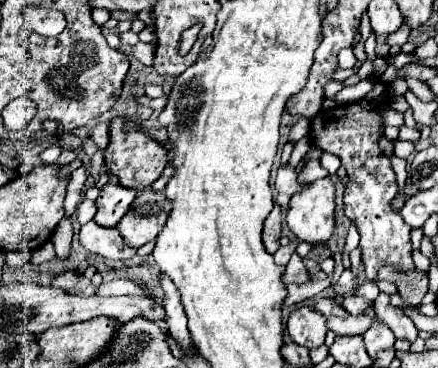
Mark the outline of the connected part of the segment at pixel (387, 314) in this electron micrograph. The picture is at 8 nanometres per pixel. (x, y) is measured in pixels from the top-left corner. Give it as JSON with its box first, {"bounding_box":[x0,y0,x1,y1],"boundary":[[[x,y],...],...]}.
{"bounding_box":[375,294,417,342],"boundary":[[[379,294],[375,298],[375,318],[385,322],[393,330],[395,338],[409,340],[409,342],[417,340],[417,328],[415,328],[413,320],[409,316],[405,316],[399,308],[391,306],[389,294]]]}

